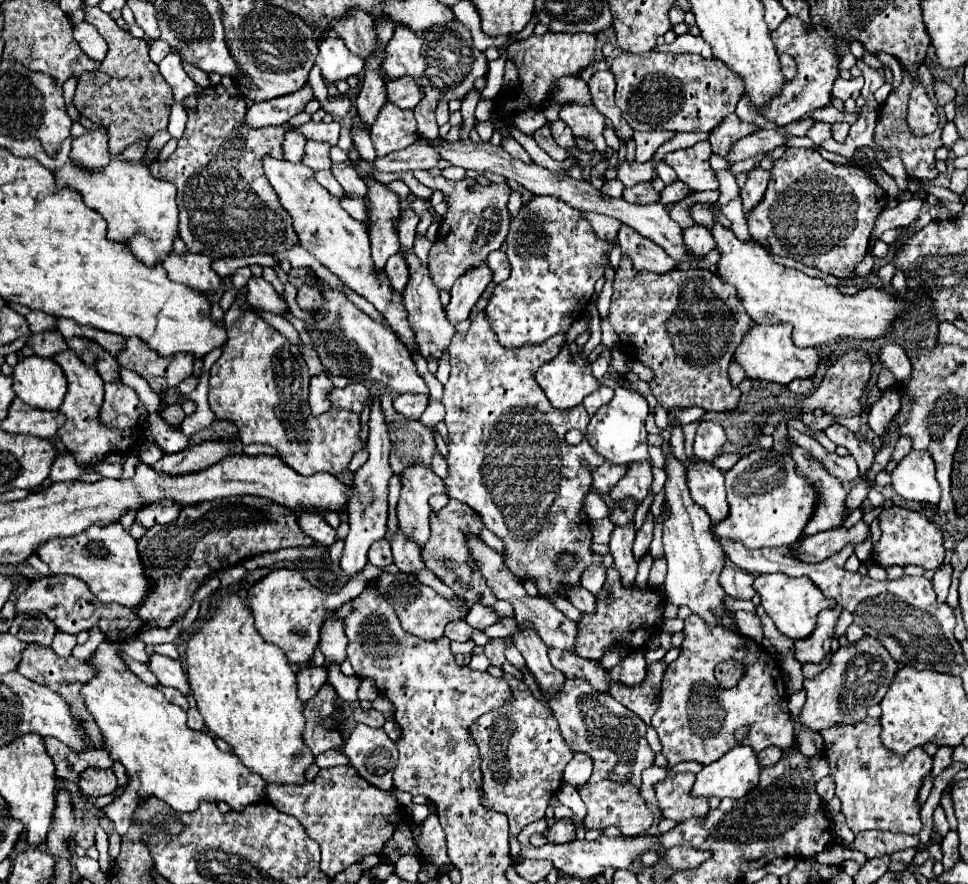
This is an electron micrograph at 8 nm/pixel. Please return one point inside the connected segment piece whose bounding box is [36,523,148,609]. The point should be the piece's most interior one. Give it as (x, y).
(105, 558)

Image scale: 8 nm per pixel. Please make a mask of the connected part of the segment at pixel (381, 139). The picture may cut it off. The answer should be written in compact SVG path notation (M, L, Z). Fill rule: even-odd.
M386 101L376 121L372 123L370 139L374 143L378 157L410 147L412 143L418 141L414 113L408 109L400 109L394 103Z

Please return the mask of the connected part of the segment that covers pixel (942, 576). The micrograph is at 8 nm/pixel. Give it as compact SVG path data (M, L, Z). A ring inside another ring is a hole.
M944 563L940 569L934 571L932 583L934 583L934 591L938 595L938 601L944 603L946 595L948 595L948 587L950 587L950 579L952 579L952 567L948 563Z

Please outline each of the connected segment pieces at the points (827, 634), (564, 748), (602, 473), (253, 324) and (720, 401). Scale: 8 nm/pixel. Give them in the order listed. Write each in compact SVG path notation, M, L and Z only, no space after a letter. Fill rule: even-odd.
M840 607L826 609L824 613L820 613L820 621L818 621L812 637L808 637L804 641L794 641L794 659L800 665L820 663L826 657L826 653L830 653L832 631L834 631L834 625L836 625L840 613L842 613Z
M504 675L506 683L512 691L512 701L502 705L500 709L492 709L484 713L472 727L470 733L478 743L480 749L480 769L482 769L482 807L492 809L496 813L504 813L510 823L510 835L518 835L526 825L544 819L548 799L558 791L562 785L562 771L568 765L568 761L574 757L574 751L568 747L564 737L558 731L558 723L552 715L552 711L538 701L530 687L524 683L524 679L516 679L512 675Z
M606 461L604 465L600 465L598 469L592 471L592 477L594 477L592 485L600 493L608 495L608 489L612 489L612 485L616 485L616 481L620 481L626 475L626 471L628 471L626 465L614 465L614 463Z
M244 289L224 315L228 343L210 369L210 409L218 419L228 419L238 427L244 445L272 445L276 457L296 473L314 475L324 471L334 477L340 475L352 455L364 447L358 435L360 415L336 407L322 415L312 415L308 405L310 373L298 349L256 313L240 309L240 303L244 303Z
M622 255L614 277L610 325L618 333L624 351L632 359L652 369L654 377L650 381L650 389L666 411L688 407L702 407L706 411L734 411L738 407L742 393L730 383L728 365L734 357L736 347L752 329L754 321L748 317L736 289L722 281L716 273L698 267L692 267L688 271L672 271L666 275L648 271L644 273L632 267L630 257Z

